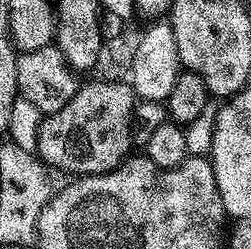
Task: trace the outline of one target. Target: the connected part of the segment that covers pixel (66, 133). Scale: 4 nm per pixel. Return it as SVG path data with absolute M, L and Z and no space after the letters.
M93 80L90 84L82 83L71 102L63 106L63 110L50 112L40 121L35 147L37 156L50 169L73 172L69 174L94 176L100 172L110 172L112 168L117 168L124 162L134 147L131 131L134 103L133 90L128 83L120 84L117 80Z

